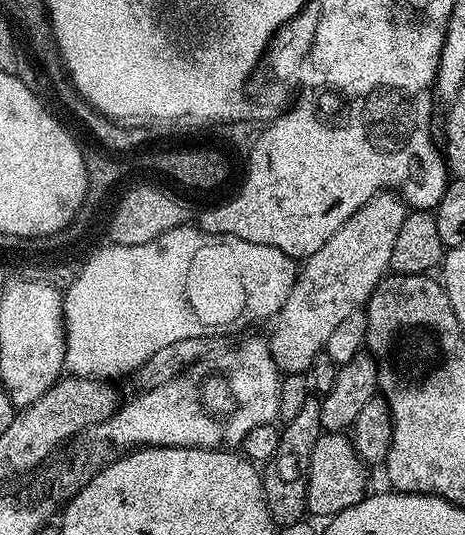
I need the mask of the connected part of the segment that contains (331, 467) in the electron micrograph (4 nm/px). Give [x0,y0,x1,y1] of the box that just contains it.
[303,431,367,518]

